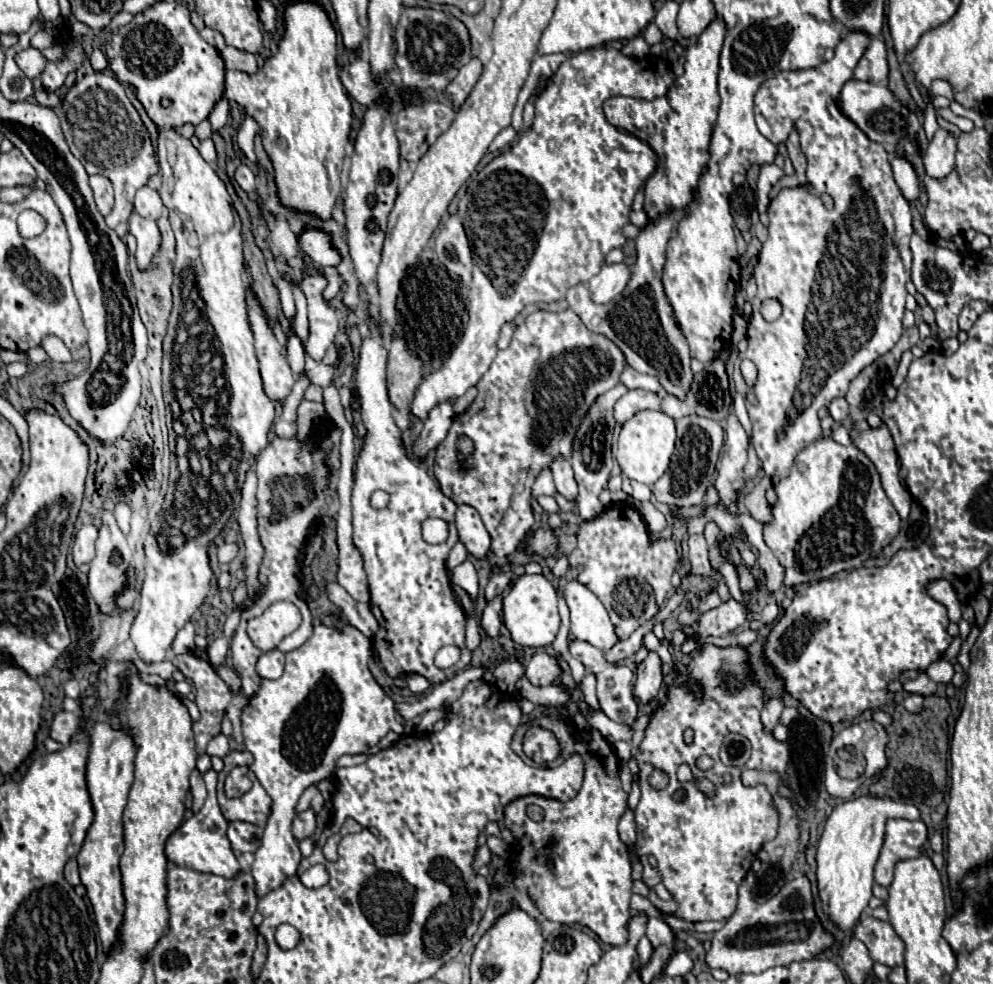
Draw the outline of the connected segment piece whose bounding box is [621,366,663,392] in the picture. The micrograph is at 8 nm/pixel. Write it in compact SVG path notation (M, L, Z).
M629 366L621 372L621 382L623 382L629 390L635 390L635 388L643 388L643 390L651 390L651 392L661 392L661 390L663 390L661 382L659 382L655 376L639 374L637 370L633 370L633 368L629 368Z

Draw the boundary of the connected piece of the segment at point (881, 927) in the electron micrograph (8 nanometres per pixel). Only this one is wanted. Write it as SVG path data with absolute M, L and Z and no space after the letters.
M865 916L853 930L853 936L867 946L869 956L875 962L881 962L891 968L903 964L905 942L897 936L897 932L889 922L877 920L873 916Z

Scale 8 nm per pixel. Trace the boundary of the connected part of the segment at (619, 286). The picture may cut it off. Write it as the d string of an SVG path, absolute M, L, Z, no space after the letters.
M603 264L599 274L589 280L591 296L597 304L607 304L615 296L619 296L631 278L631 270L627 264Z

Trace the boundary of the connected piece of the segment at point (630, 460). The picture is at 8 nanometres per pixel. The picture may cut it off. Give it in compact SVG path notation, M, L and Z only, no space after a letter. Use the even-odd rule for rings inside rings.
M643 410L623 424L619 434L619 446L617 446L617 462L627 478L651 486L669 468L673 450L675 450L673 418L669 418L665 412L659 412L659 410Z

